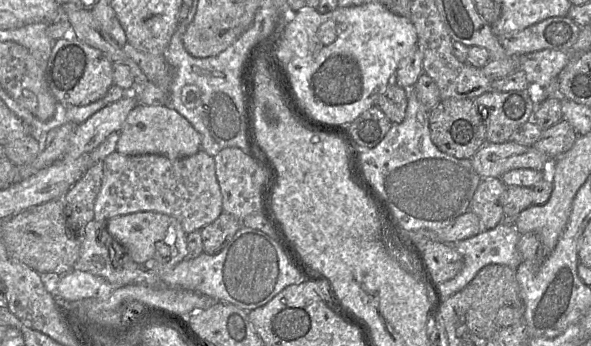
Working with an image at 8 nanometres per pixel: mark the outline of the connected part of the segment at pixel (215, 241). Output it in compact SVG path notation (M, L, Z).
M223 211L214 222L200 230L203 251L207 254L220 252L237 233L240 227L241 221Z

